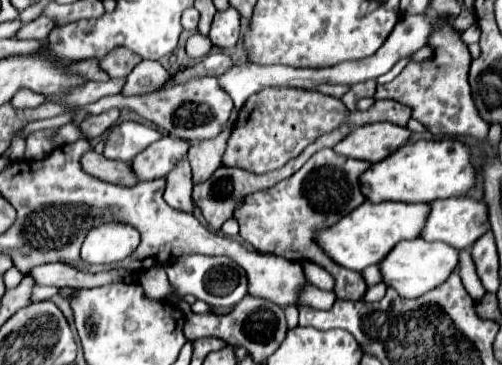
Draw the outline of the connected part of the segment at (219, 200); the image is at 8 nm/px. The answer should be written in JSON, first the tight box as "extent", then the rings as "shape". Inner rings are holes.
{"extent":[192,126,350,230],"shape":[[[340,126],[340,128],[334,130],[332,134],[326,134],[326,136],[318,138],[316,142],[312,142],[298,158],[290,160],[284,168],[280,168],[280,170],[276,170],[276,172],[266,172],[266,174],[262,174],[262,176],[260,176],[260,174],[252,174],[252,172],[244,172],[242,168],[220,166],[208,180],[194,184],[194,194],[192,194],[194,204],[202,210],[202,216],[206,218],[206,222],[208,222],[214,230],[220,230],[220,226],[232,216],[232,212],[234,212],[234,208],[236,208],[236,202],[240,202],[244,196],[248,196],[248,194],[252,194],[252,192],[256,192],[256,190],[272,188],[272,186],[278,184],[280,180],[292,176],[296,170],[300,170],[300,166],[302,166],[314,152],[318,152],[318,150],[322,150],[322,148],[332,148],[332,146],[334,146],[336,142],[340,142],[340,138],[344,138],[344,134],[348,134],[348,132],[350,132],[350,126]]]}

